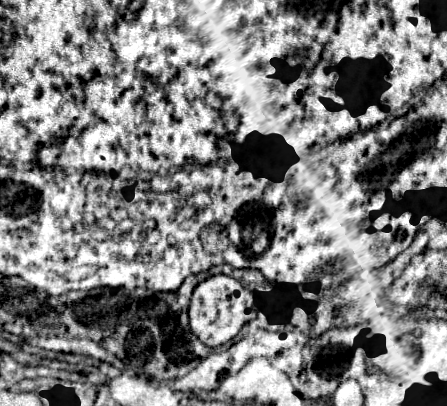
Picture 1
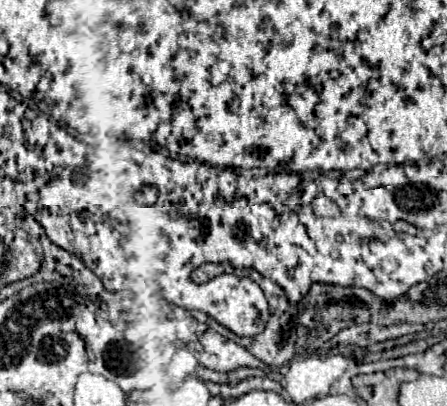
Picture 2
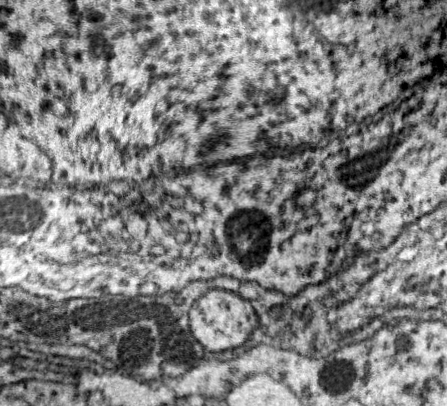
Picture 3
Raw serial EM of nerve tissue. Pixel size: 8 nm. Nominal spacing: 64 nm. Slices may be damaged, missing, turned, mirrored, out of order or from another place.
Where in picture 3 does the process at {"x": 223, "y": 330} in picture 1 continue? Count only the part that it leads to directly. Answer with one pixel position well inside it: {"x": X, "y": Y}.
{"x": 219, "y": 319}

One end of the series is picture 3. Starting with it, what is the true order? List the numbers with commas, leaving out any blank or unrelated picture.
3, 1, 2

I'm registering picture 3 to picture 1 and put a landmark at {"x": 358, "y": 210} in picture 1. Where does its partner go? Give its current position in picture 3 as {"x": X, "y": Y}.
{"x": 350, "y": 200}

